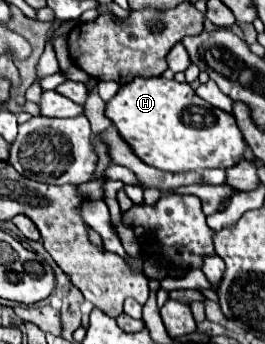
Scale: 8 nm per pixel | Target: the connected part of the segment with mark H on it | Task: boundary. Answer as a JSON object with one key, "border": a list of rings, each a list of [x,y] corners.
{"border":[[[136,77],[132,83],[120,87],[114,99],[106,105],[106,115],[114,121],[114,127],[120,135],[132,145],[134,153],[148,165],[162,171],[204,171],[204,169],[230,169],[234,163],[242,161],[242,153],[246,153],[246,141],[242,139],[242,131],[236,125],[232,113],[222,111],[218,107],[210,107],[204,99],[200,99],[188,83],[168,81],[164,77]]]}

